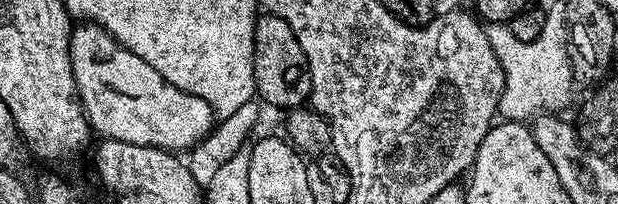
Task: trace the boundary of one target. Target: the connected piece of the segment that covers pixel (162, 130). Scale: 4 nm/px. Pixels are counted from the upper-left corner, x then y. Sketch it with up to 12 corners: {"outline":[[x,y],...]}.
{"outline":[[102,24],[72,28],[81,108],[98,136],[185,153],[213,130]]}

